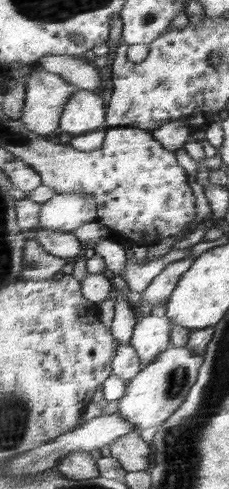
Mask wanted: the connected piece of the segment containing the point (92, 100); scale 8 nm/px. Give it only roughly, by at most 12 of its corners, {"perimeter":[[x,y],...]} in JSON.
{"perimeter":[[77,89],[63,131],[74,136],[108,129],[98,91]]}

